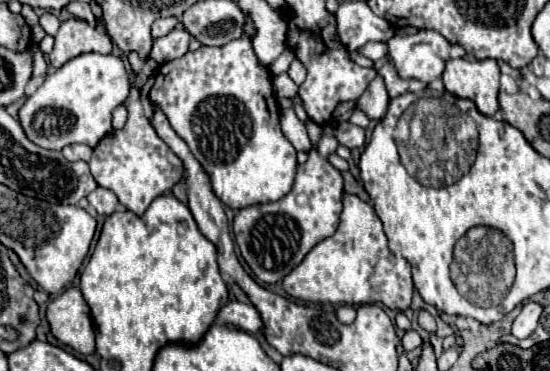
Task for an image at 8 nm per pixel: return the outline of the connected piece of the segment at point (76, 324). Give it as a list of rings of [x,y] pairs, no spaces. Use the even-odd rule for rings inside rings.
[[[79,287],[63,291],[47,305],[47,323],[59,343],[83,355],[95,351],[95,327]]]

